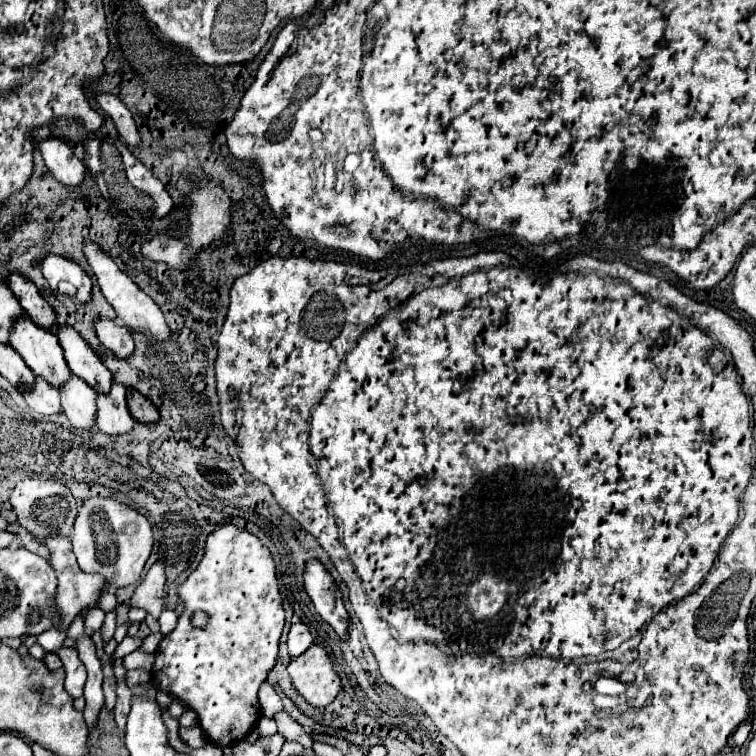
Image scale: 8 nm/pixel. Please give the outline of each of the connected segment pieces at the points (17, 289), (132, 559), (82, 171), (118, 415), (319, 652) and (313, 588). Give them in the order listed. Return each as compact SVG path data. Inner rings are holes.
M10 275L8 287L14 291L18 303L26 311L26 315L42 329L54 331L58 327L58 319L54 309L46 303L46 299L40 295L40 291L34 287L32 281L28 281L22 275Z
M94 497L80 507L74 523L74 555L84 573L98 573L116 589L136 585L152 553L152 525L134 509L112 499Z
M46 139L40 143L42 159L56 181L66 187L80 187L86 177L86 167L82 161L72 153L72 149L60 139Z
M114 383L110 395L98 395L98 429L110 437L126 435L134 429L136 419L126 407L126 387Z
M318 645L294 657L288 665L288 675L298 693L314 707L330 705L340 691L340 679L332 669L332 661Z
M310 559L306 563L304 589L310 595L318 615L336 631L336 635L340 639L346 639L350 615L344 607L338 585L334 583L332 575L324 569L324 565L318 559Z

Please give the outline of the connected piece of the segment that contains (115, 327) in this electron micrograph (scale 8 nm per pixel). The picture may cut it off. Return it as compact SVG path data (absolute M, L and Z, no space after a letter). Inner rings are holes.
M102 319L96 323L96 335L100 339L100 345L104 349L108 349L116 359L126 361L134 355L134 337L120 323Z

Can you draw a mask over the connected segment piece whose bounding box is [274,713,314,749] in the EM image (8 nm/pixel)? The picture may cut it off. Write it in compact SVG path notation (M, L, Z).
M278 713L278 715L274 717L274 721L276 721L276 725L278 725L278 733L280 733L286 741L296 741L296 743L300 743L302 747L312 749L312 745L314 745L312 735L310 735L302 725L298 725L288 713Z

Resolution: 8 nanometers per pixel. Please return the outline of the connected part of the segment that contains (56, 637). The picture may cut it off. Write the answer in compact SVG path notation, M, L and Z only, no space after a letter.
M52 627L52 631L48 631L48 633L44 631L38 637L38 643L44 647L45 652L55 652L64 647L64 639L66 639L66 635L62 631L58 631L56 627Z

